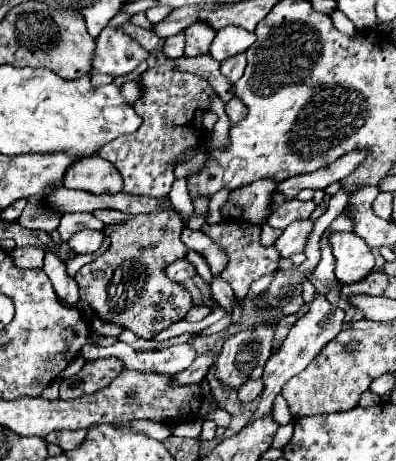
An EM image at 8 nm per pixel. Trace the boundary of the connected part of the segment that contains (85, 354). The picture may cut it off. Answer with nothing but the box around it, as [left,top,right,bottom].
[80,342,196,374]

